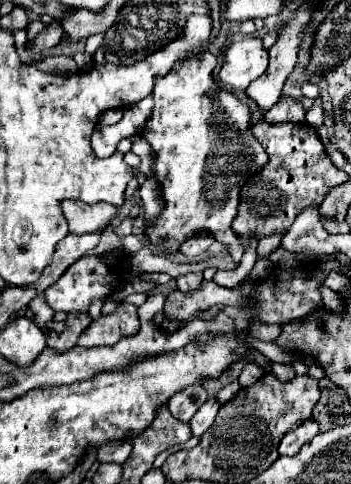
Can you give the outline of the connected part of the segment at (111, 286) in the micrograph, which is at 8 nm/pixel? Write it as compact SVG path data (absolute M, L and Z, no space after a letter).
M83 256L81 260L77 260L73 266L67 268L67 272L61 276L61 280L57 280L55 284L51 284L45 290L45 298L47 304L55 310L55 312L87 312L89 304L93 298L97 296L109 296L119 284L119 274L113 272L111 268L107 268L97 256Z

